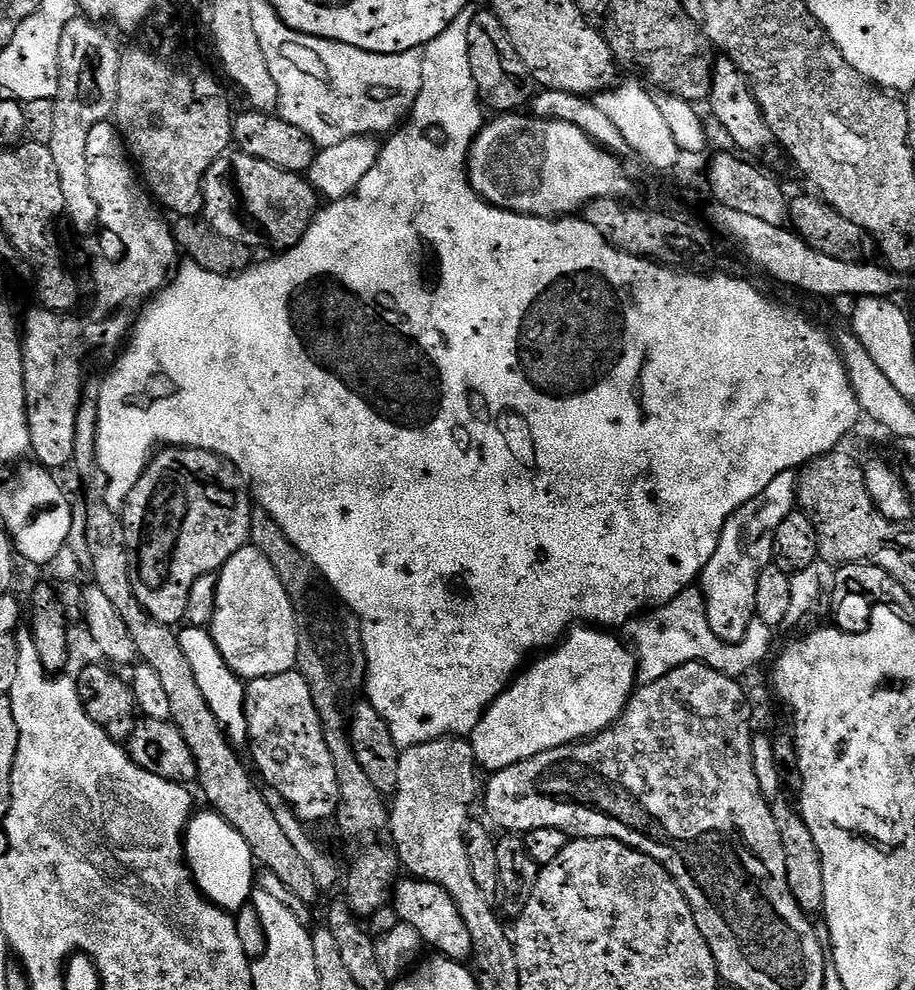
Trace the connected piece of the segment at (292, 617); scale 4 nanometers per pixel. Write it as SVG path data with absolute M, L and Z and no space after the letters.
M255 546L238 549L218 572L210 633L226 666L244 682L280 675L296 668L300 641L296 607L292 605L286 586L282 586L282 578L278 578L266 554L262 554Z

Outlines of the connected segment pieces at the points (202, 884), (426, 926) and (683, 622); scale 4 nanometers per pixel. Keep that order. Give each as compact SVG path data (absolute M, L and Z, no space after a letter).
M211 810L197 811L189 819L184 841L186 865L196 887L212 903L226 912L236 914L253 899L254 881L258 876L258 865L252 859L246 838L230 826L223 818Z
M406 878L396 888L395 910L399 923L408 924L418 932L423 943L437 948L441 957L464 962L472 956L472 939L470 930L466 930L466 922L462 922L462 914L452 895L441 884L432 884L428 880Z
M696 586L676 595L670 603L660 605L654 613L642 614L625 623L627 639L636 645L637 681L641 685L657 681L670 670L686 664L704 663L724 676L739 679L762 660L766 659L774 642L775 631L761 619L753 617L747 634L738 643L722 642L710 629L705 612L703 591Z

